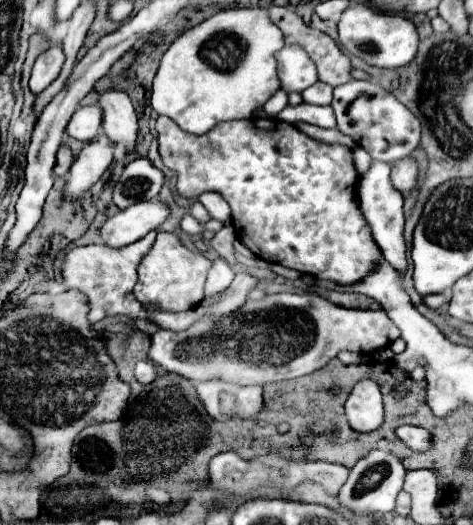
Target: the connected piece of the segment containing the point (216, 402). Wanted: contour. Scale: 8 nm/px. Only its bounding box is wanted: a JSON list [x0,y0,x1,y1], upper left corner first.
[196,379,262,421]

